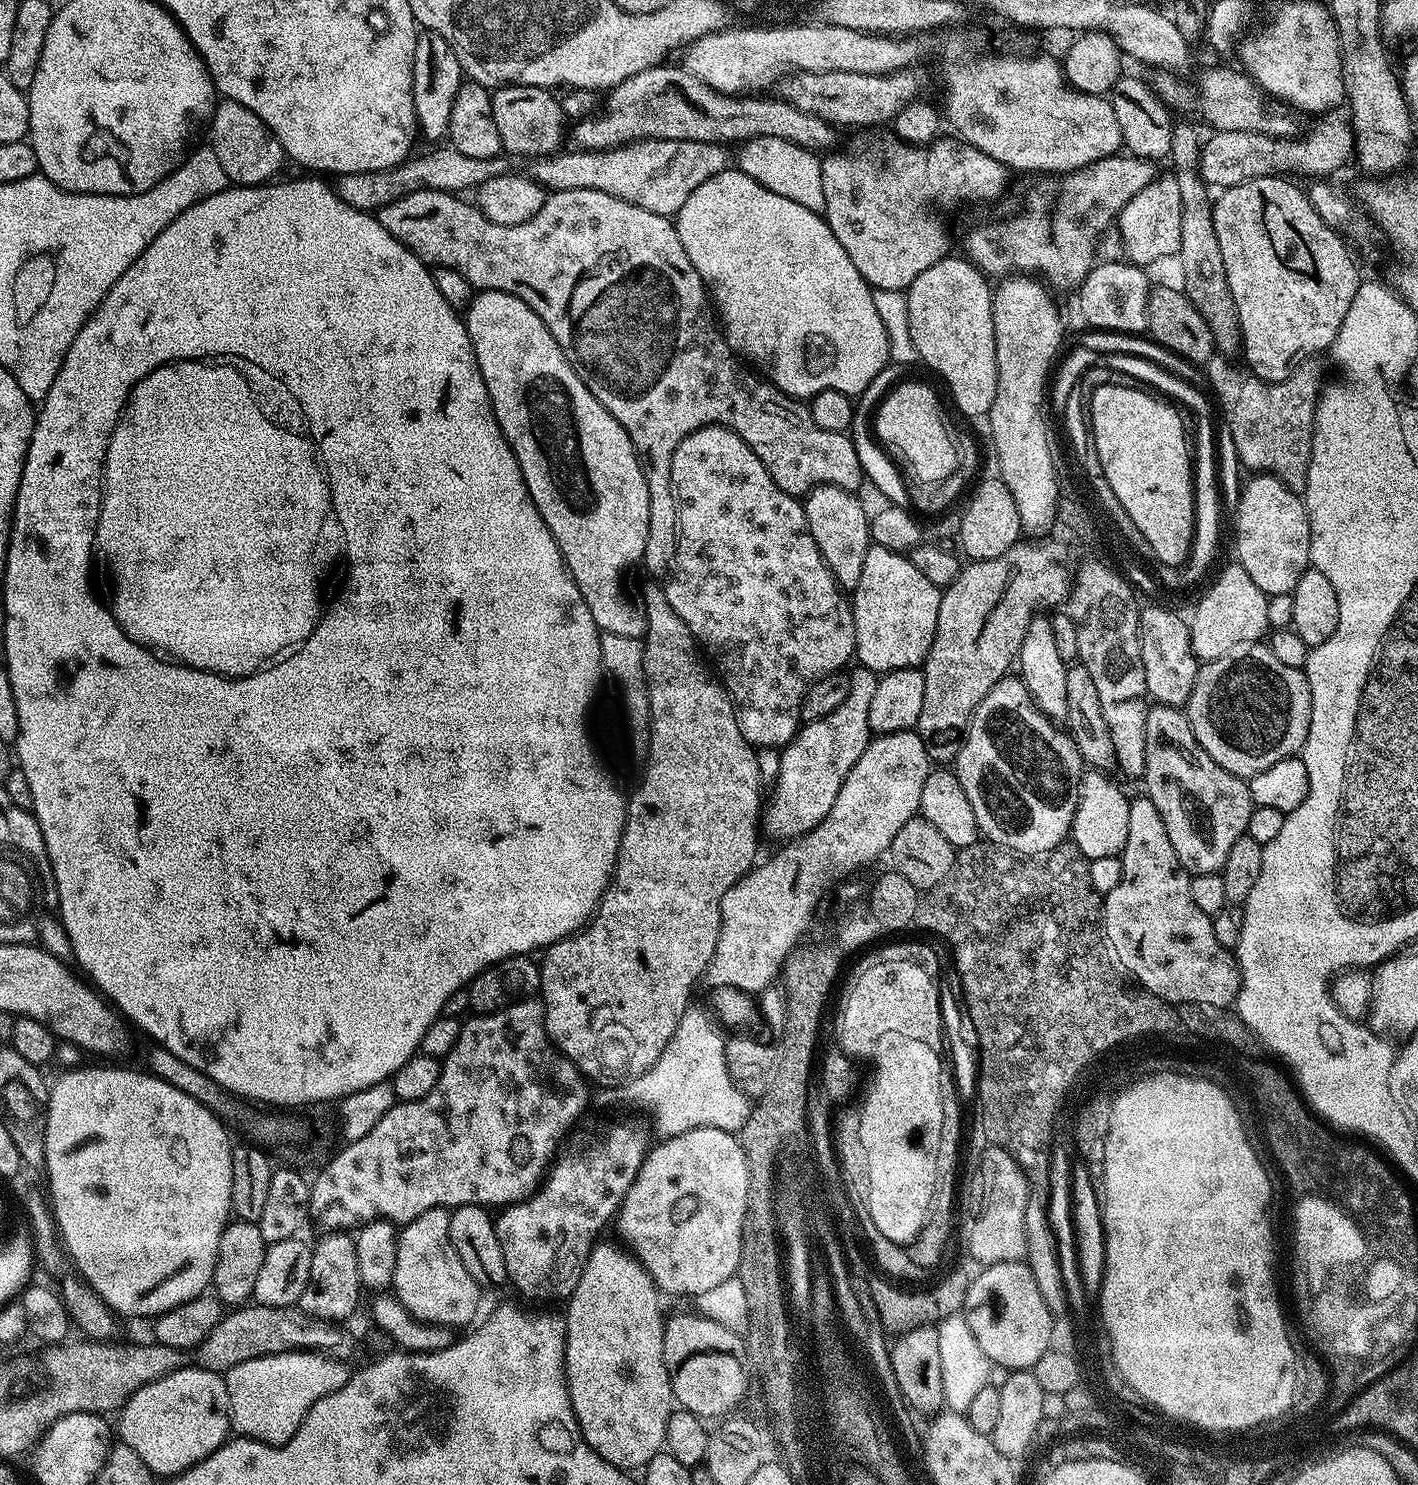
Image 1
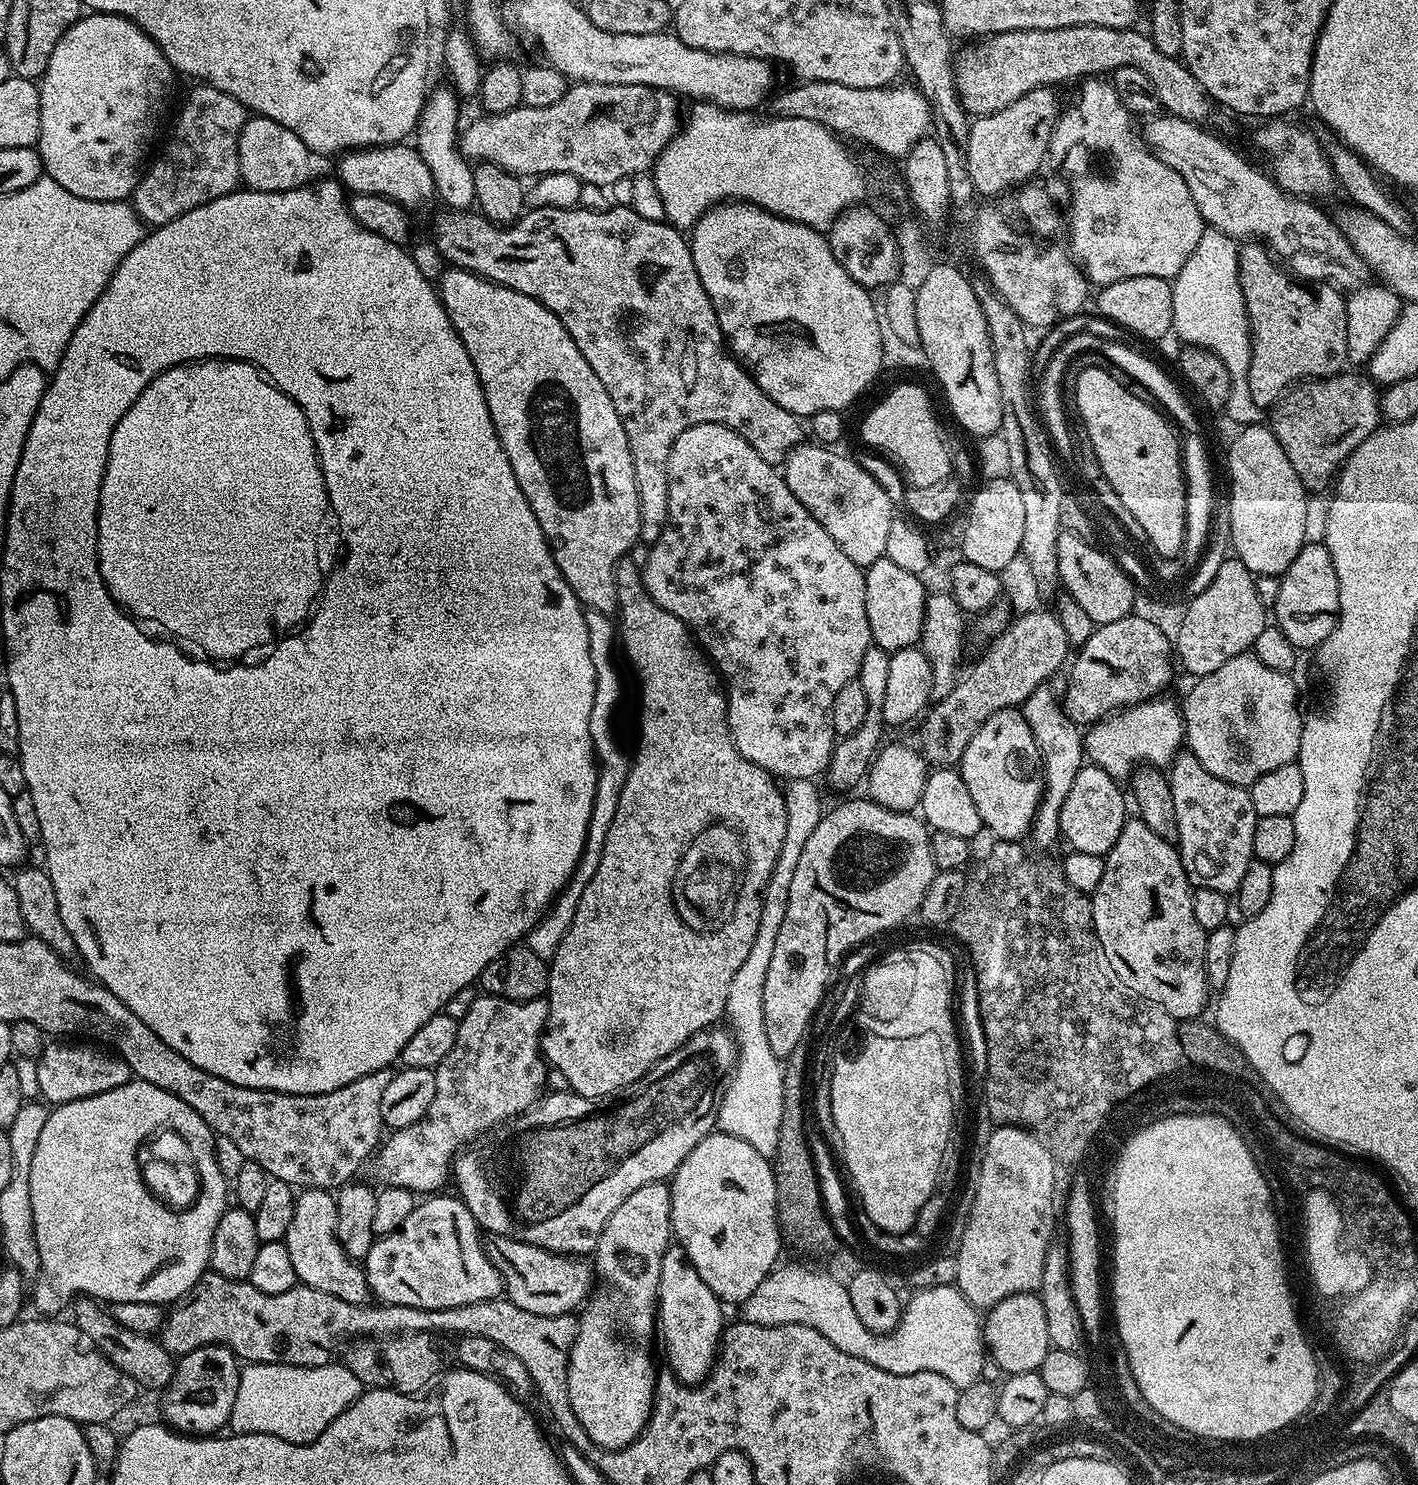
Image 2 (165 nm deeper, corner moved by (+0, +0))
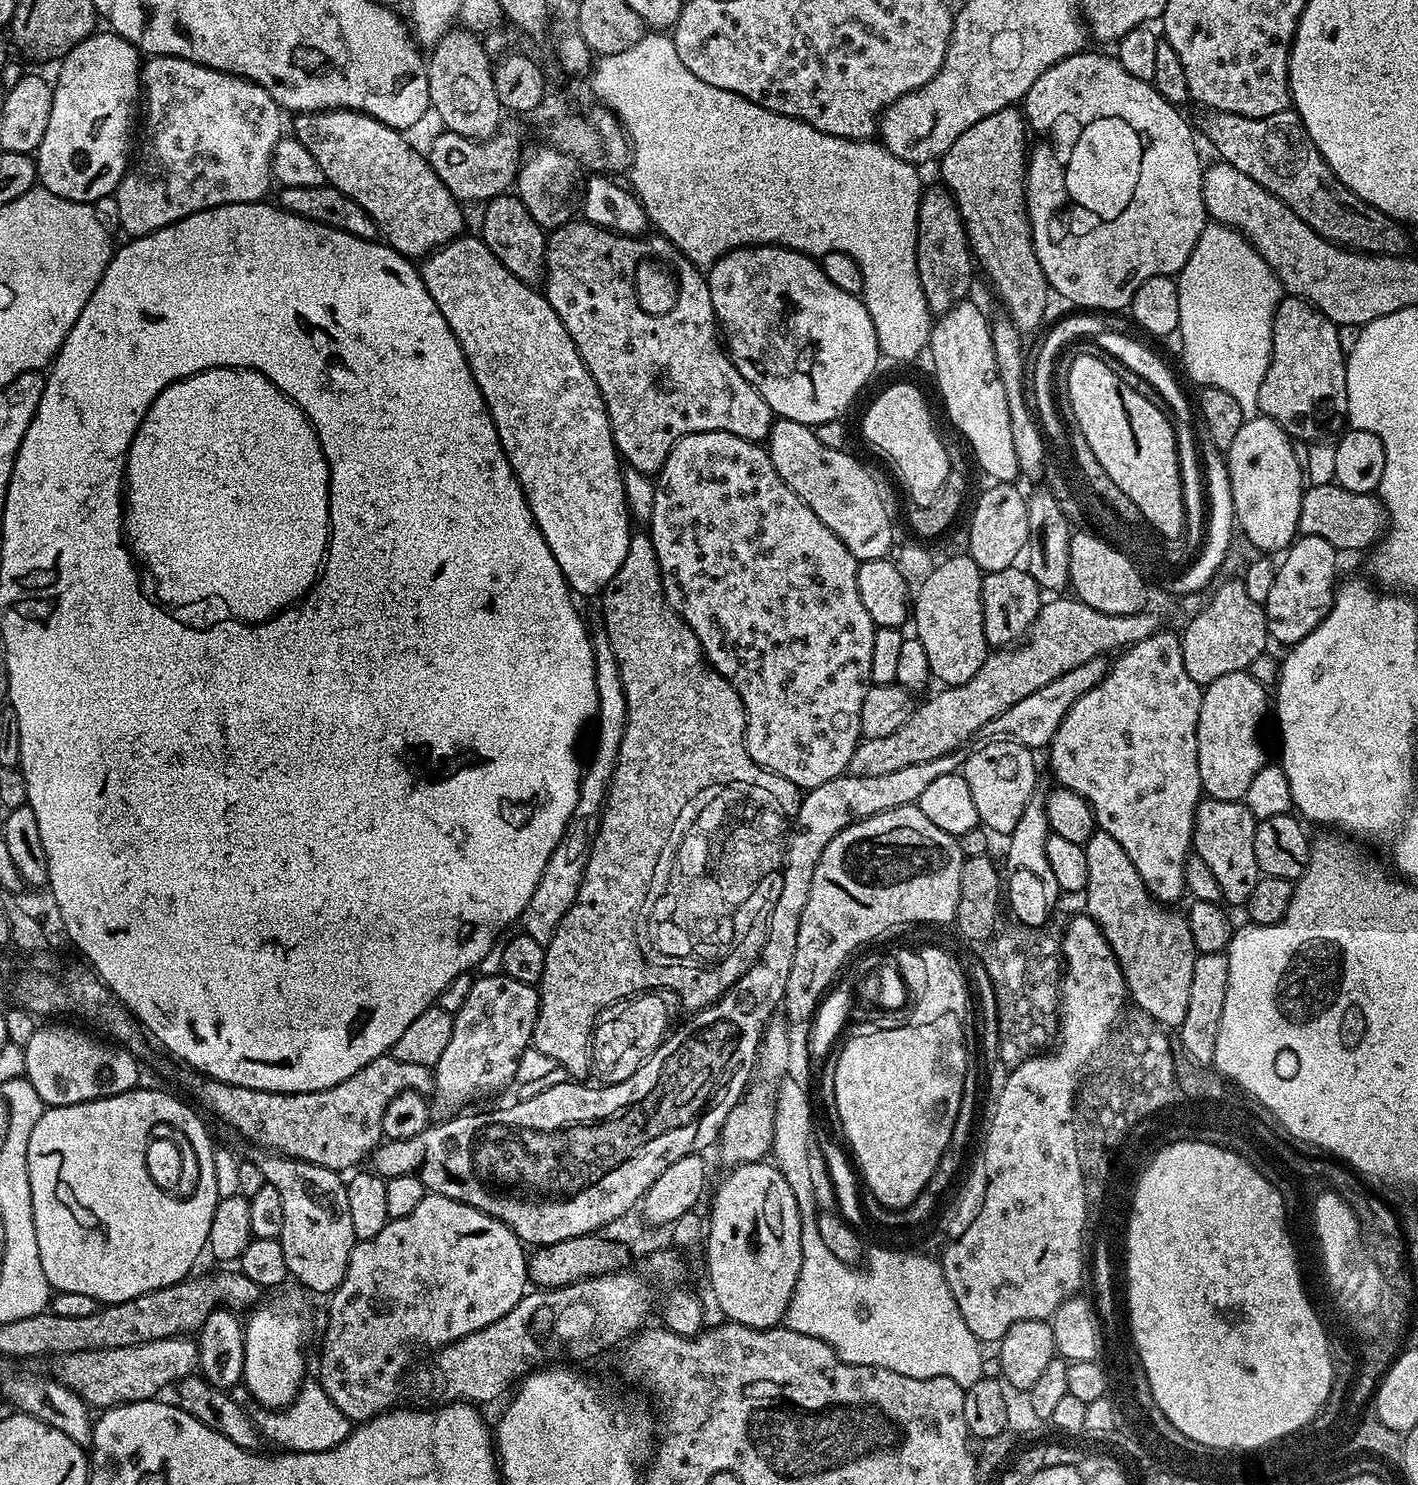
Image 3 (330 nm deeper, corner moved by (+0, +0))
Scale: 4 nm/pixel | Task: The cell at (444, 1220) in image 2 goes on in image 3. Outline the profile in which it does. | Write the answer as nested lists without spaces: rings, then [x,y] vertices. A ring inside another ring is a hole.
[[[425,1194],[422,1202],[418,1202],[418,1206],[414,1206],[414,1210],[410,1210],[410,1214],[397,1220],[389,1219],[388,1224],[382,1230],[378,1230],[378,1234],[374,1234],[374,1238],[357,1240],[353,1246],[350,1262],[346,1266],[346,1274],[338,1287],[330,1293],[329,1300],[332,1301],[328,1304],[328,1329],[324,1332],[324,1349],[320,1352],[318,1383],[324,1387],[326,1394],[330,1394],[330,1402],[334,1402],[334,1406],[338,1406],[338,1410],[342,1410],[342,1414],[346,1414],[348,1420],[363,1422],[375,1416],[381,1416],[383,1412],[397,1407],[399,1400],[396,1399],[400,1396],[400,1379],[403,1378],[404,1371],[406,1371],[406,1376],[409,1371],[408,1363],[412,1360],[411,1354],[408,1353],[411,1348],[428,1348],[427,1350],[444,1348],[447,1344],[461,1340],[463,1336],[474,1334],[475,1331],[490,1326],[491,1323],[497,1322],[518,1305],[529,1284],[526,1248],[516,1237],[514,1230],[510,1230],[510,1226],[506,1226],[498,1218],[494,1218],[474,1206],[466,1206],[454,1198]]]

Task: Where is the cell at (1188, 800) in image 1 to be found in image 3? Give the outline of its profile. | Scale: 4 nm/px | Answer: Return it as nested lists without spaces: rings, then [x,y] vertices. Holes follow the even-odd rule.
[[[1204,798],[1196,808],[1196,825],[1192,835],[1195,855],[1206,862],[1221,888],[1223,899],[1232,904],[1247,905],[1250,894],[1254,894],[1254,886],[1258,886],[1262,875],[1254,858],[1254,830],[1257,823],[1248,807],[1238,800]]]

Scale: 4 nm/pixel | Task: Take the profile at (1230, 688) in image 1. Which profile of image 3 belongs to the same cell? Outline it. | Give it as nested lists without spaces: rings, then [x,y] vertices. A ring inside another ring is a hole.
[[[1245,670],[1214,678],[1214,682],[1203,689],[1203,694],[1202,710],[1198,718],[1198,778],[1203,795],[1209,800],[1243,801],[1254,774],[1262,770],[1266,763],[1264,744],[1260,741],[1260,727],[1264,724],[1264,715],[1270,712],[1269,689]]]

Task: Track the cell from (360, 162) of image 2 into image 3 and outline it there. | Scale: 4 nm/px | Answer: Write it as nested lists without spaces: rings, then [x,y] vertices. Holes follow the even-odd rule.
[[[335,108],[333,112],[305,112],[293,120],[296,120],[291,130],[294,137],[302,146],[309,148],[310,154],[321,166],[327,183],[342,190],[342,194],[354,198],[354,202],[358,202],[358,206],[362,206],[362,210],[366,210],[366,214],[370,214],[376,223],[377,233],[383,243],[396,252],[409,258],[424,258],[465,231],[461,201],[456,200],[454,194],[446,190],[446,186],[442,186],[442,178],[438,178],[438,174],[434,174],[428,165],[427,155],[410,148],[403,131],[350,108]]]

